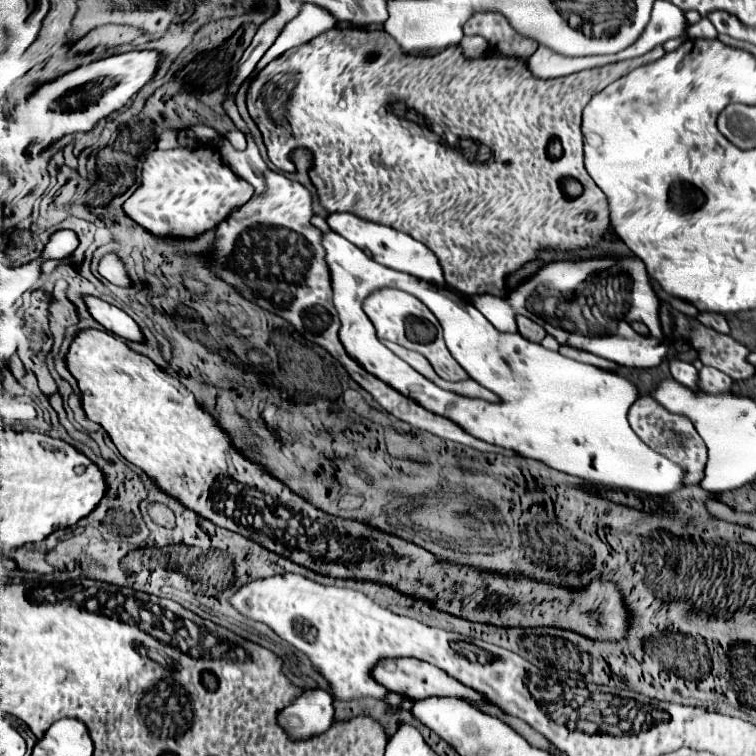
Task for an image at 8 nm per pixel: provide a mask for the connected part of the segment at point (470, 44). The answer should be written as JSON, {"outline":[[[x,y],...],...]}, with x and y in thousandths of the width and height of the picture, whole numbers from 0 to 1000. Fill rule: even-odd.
{"outline":[[[612,49],[610,54],[610,62],[612,62],[612,70],[615,75],[639,75],[647,65],[644,54],[639,49]]]}

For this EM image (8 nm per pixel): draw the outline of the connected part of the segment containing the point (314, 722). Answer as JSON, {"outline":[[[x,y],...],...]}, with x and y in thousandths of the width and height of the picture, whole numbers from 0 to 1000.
{"outline":[[[403,914],[369,946],[369,956],[385,975],[411,975],[427,970],[440,954],[440,922],[433,914]]]}

